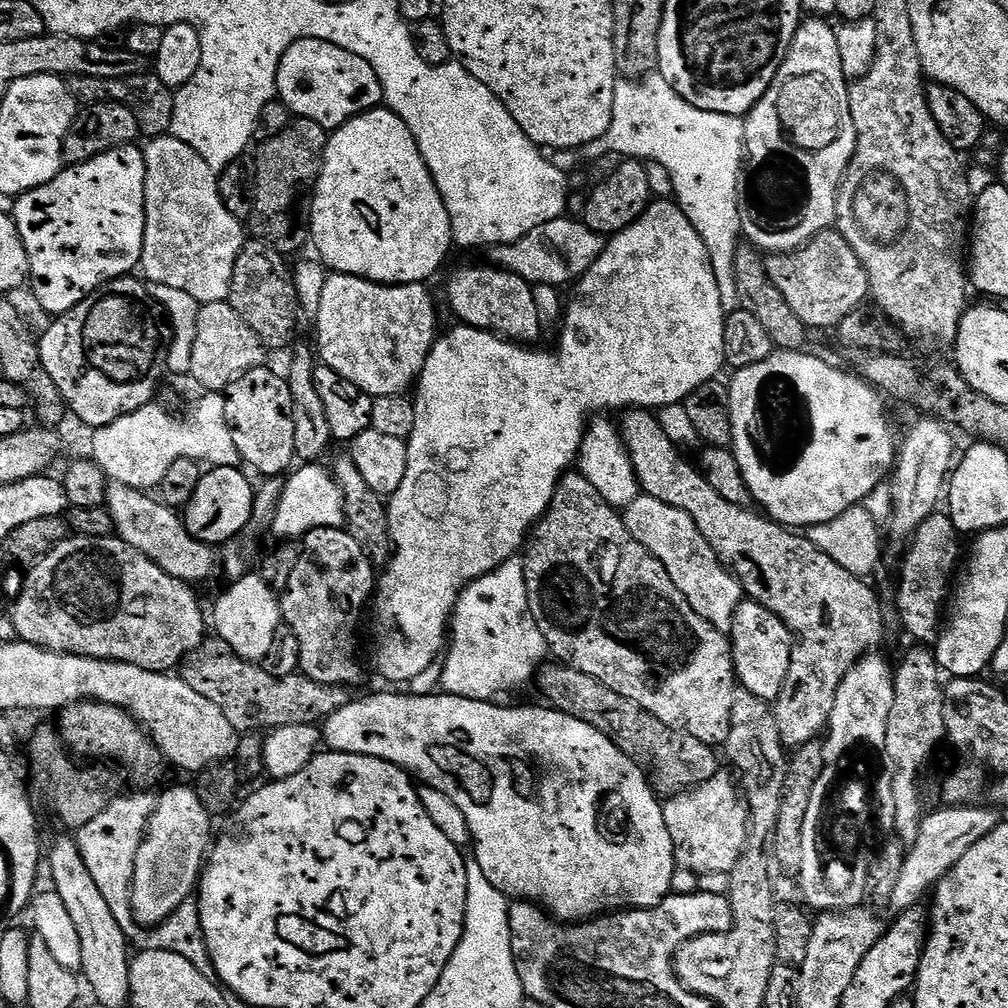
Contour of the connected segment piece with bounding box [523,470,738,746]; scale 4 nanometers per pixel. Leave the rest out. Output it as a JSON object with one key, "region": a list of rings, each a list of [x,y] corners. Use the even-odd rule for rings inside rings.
{"region":[[[572,470],[561,476],[552,505],[549,506],[540,523],[535,525],[534,535],[526,548],[527,552],[528,556],[525,555],[523,561],[532,617],[534,622],[538,622],[538,630],[542,630],[546,638],[549,653],[559,663],[569,664],[574,670],[582,670],[582,674],[590,674],[590,678],[598,678],[598,682],[610,686],[614,694],[622,694],[622,698],[654,714],[654,718],[666,722],[666,726],[690,734],[690,738],[698,738],[698,742],[706,742],[713,746],[726,744],[731,730],[731,704],[734,702],[734,694],[738,689],[736,663],[732,661],[732,645],[729,637],[719,632],[710,622],[706,622],[706,618],[702,618],[702,614],[698,614],[694,606],[690,606],[682,590],[674,586],[674,578],[666,574],[666,566],[662,566],[662,562],[658,562],[658,558],[654,558],[654,554],[650,554],[646,546],[642,546],[632,537],[630,530],[624,525],[623,515],[608,504],[602,498],[602,494],[598,494],[598,490],[594,490],[594,486],[590,486],[588,479],[580,475],[579,471]]]}

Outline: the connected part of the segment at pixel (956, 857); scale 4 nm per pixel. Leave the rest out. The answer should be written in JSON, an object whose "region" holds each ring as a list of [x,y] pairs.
{"region":[[[940,806],[937,812],[925,815],[920,824],[918,838],[910,848],[916,851],[916,856],[909,855],[902,866],[902,874],[898,878],[898,887],[894,890],[890,904],[896,907],[897,913],[905,912],[910,906],[921,903],[935,889],[936,885],[958,862],[962,862],[962,854],[970,850],[986,834],[990,834],[1001,824],[1001,817],[991,807],[980,806]]]}

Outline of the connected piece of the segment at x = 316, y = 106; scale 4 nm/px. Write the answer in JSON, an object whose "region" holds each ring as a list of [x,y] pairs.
{"region":[[[299,40],[286,50],[276,75],[276,91],[293,117],[313,120],[329,130],[341,128],[361,112],[381,107],[384,98],[384,84],[366,58],[321,40]]]}

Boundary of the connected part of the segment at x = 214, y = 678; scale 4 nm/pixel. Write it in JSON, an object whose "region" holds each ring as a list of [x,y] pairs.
{"region":[[[205,638],[192,652],[187,652],[184,661],[180,663],[178,675],[190,686],[190,690],[202,694],[202,698],[214,702],[226,718],[230,718],[230,726],[234,726],[237,733],[263,733],[265,730],[281,728],[282,726],[319,725],[327,720],[330,714],[342,710],[342,706],[351,704],[354,696],[343,684],[319,684],[310,677],[297,674],[294,676],[275,676],[270,674],[259,663],[243,660],[230,645],[219,638]]]}

